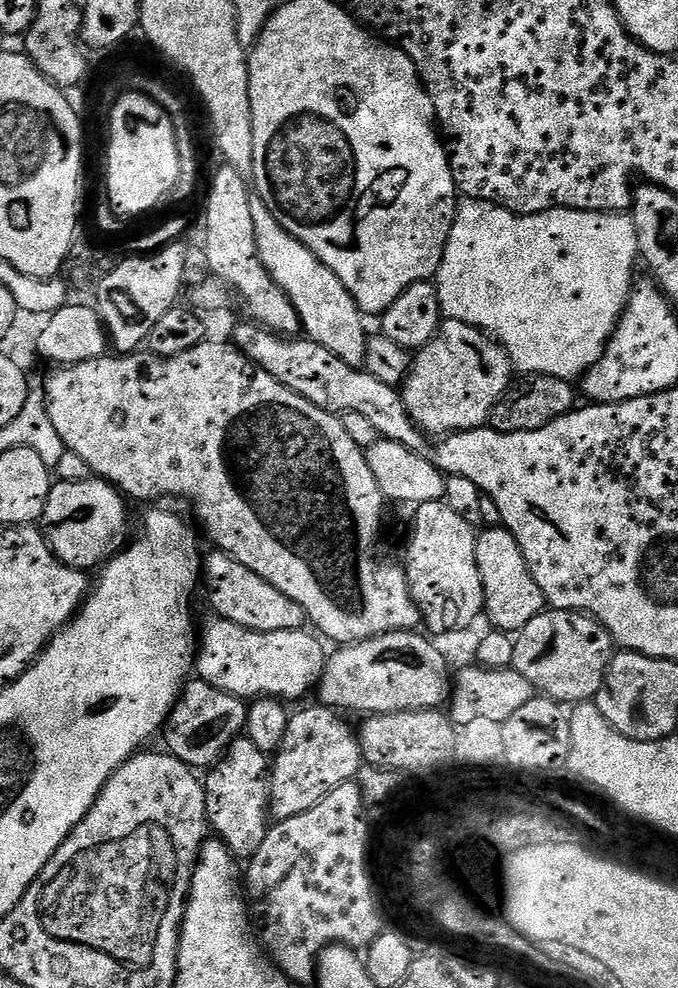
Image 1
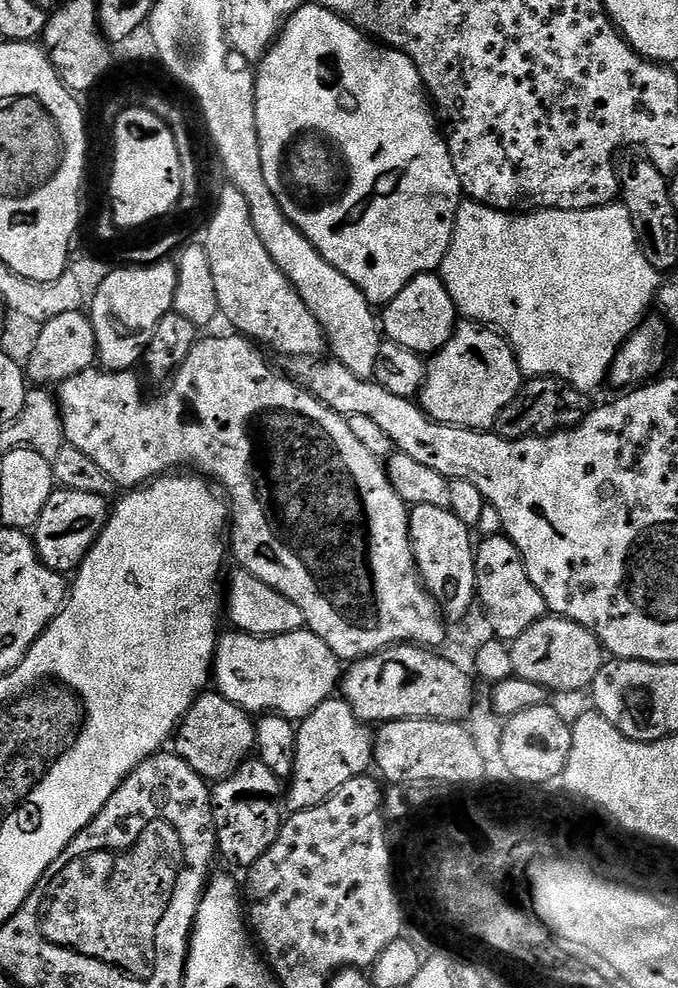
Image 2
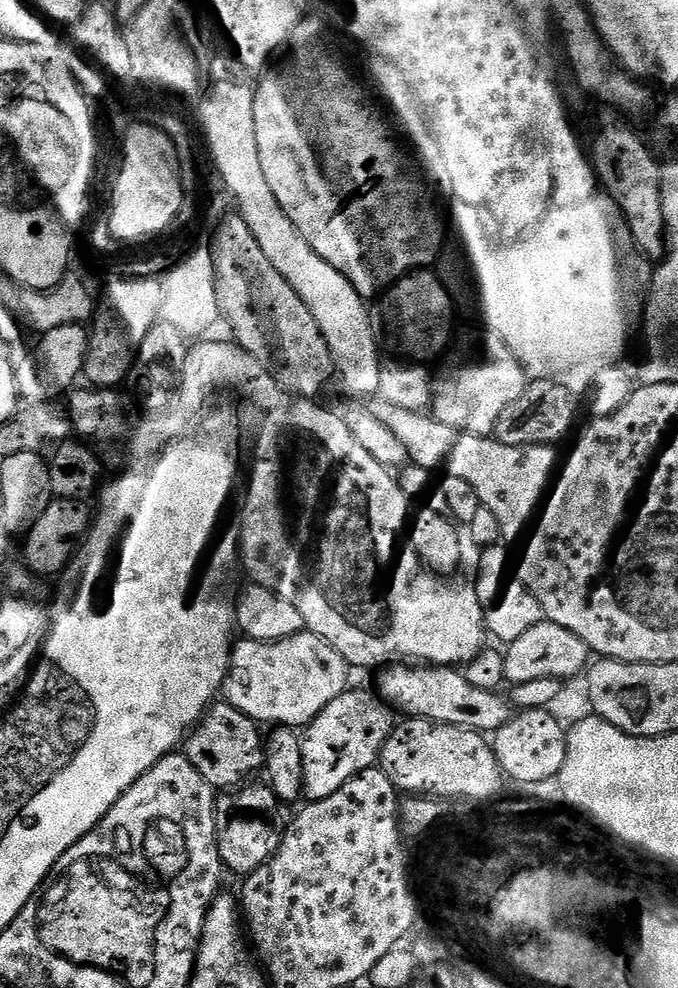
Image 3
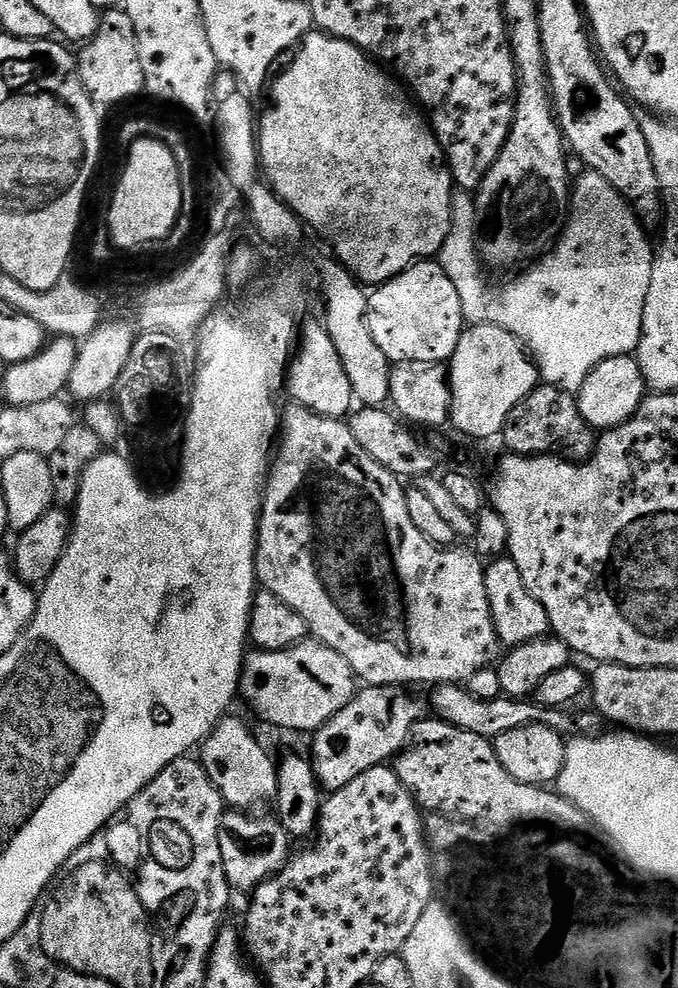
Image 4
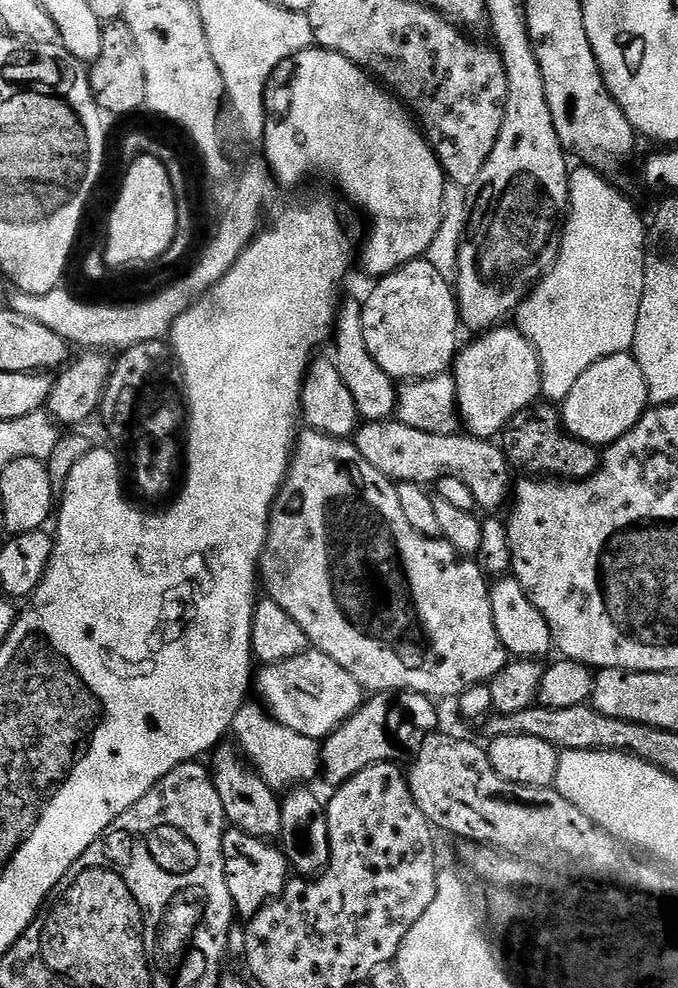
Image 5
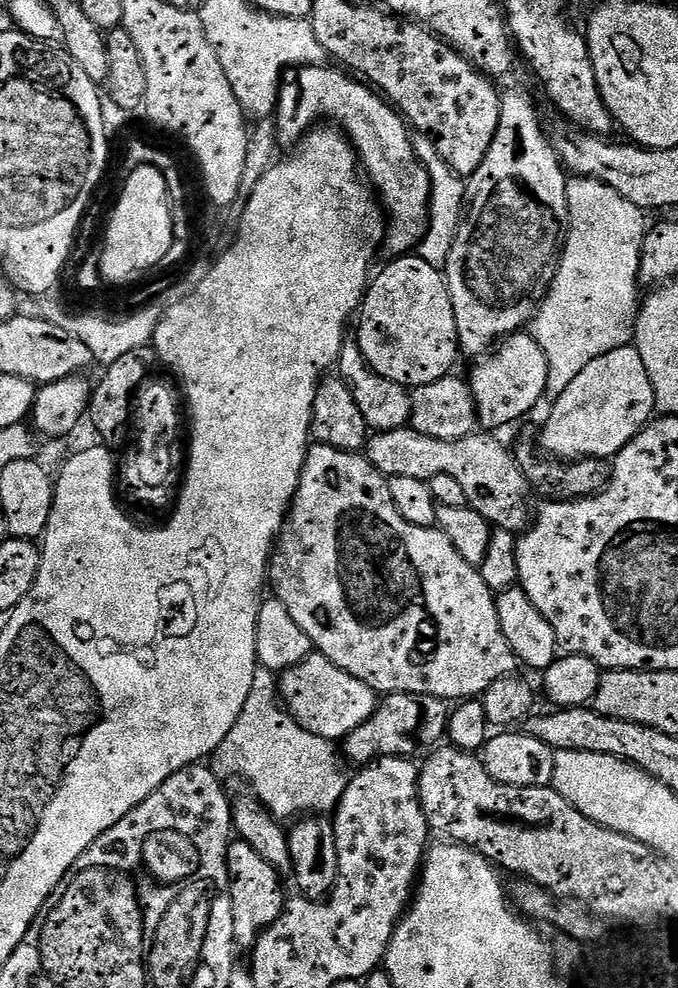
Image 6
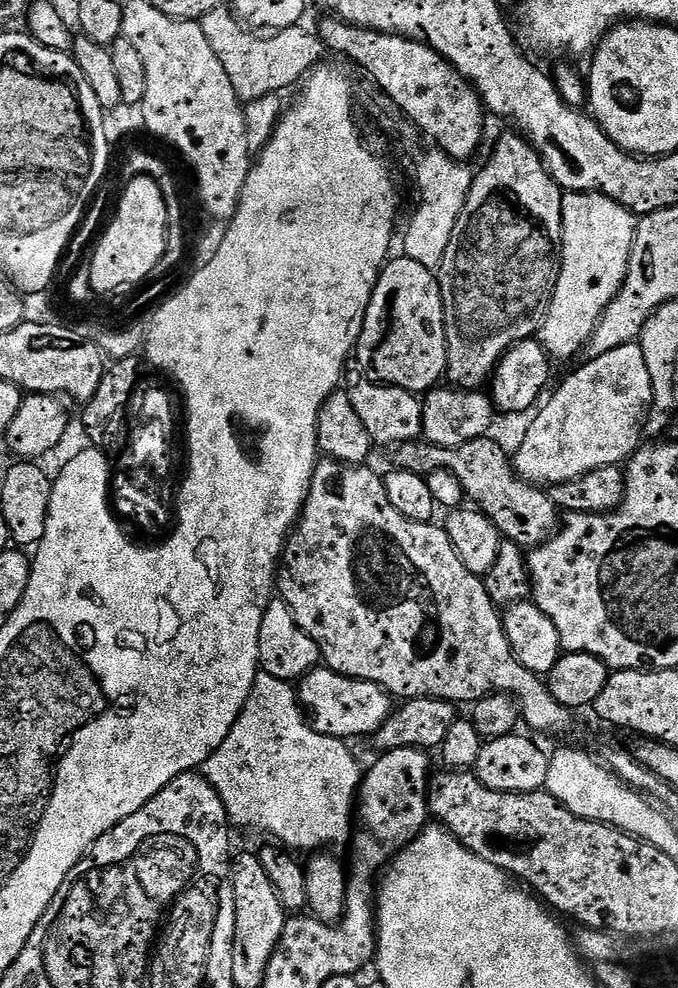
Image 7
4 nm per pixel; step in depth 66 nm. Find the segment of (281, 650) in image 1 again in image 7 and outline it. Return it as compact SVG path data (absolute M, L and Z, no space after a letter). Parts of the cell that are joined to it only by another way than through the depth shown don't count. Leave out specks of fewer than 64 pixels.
M317 666L298 681L300 707L311 725L323 736L368 736L379 730L394 711L393 697L384 689L365 680L352 680L327 666Z

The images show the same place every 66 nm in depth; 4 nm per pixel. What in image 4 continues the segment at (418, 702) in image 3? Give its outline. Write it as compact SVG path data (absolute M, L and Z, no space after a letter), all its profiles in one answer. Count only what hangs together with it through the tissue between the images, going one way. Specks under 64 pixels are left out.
M441 684L433 687L431 692L432 708L441 716L439 719L470 734L495 738L506 734L508 730L518 730L532 724L543 724L561 734L567 734L572 728L572 720L567 716L567 711L549 710L535 702L521 702L516 698L479 700L468 691L467 687L459 684Z

